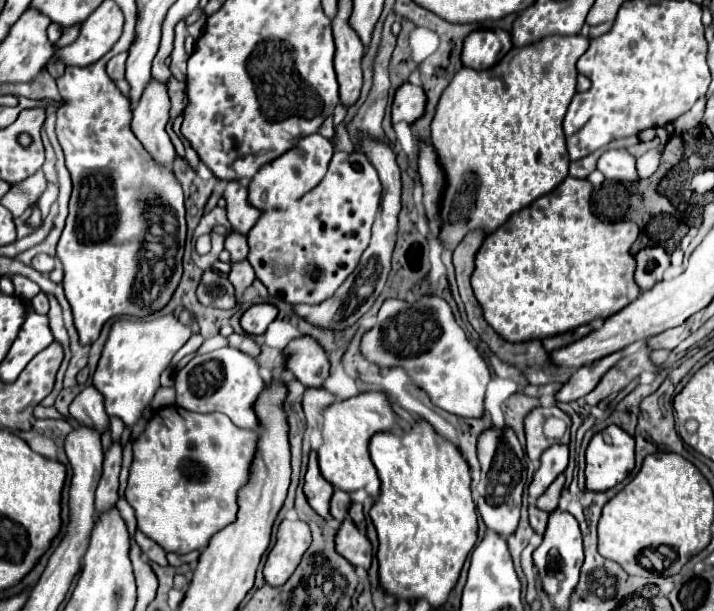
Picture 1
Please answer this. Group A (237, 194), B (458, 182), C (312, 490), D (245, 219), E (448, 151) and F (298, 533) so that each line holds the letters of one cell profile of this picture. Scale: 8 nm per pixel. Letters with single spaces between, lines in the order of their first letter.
A D
B E
C
F

